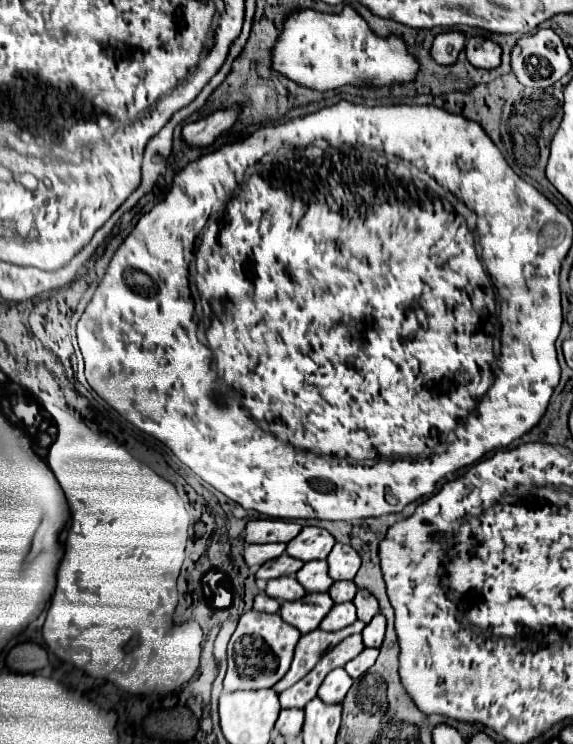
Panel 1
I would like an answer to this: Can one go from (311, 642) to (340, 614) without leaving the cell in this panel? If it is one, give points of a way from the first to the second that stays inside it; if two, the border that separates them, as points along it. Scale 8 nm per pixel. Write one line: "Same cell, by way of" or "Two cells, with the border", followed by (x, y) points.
Two cells, with the border (319, 628), (334, 632), (350, 626), (358, 619)

